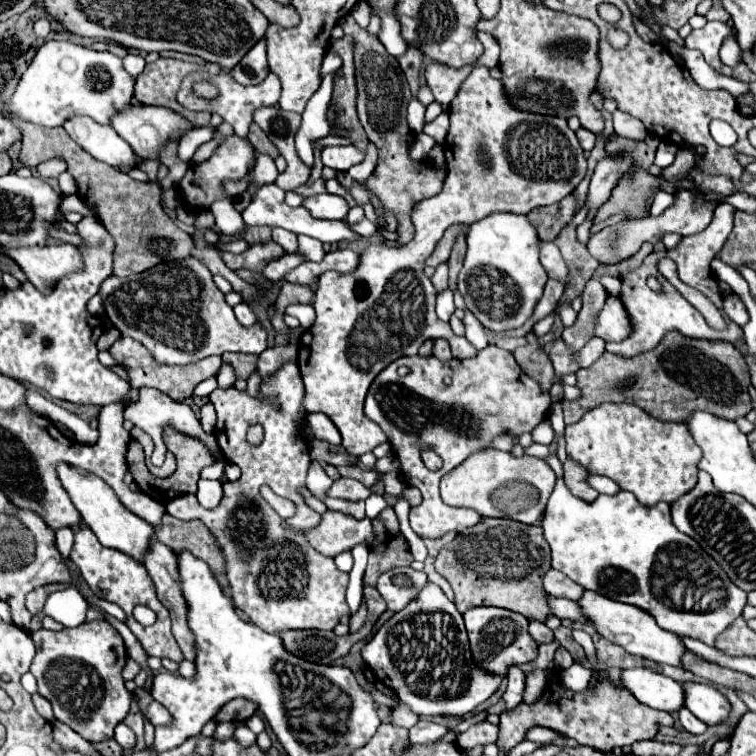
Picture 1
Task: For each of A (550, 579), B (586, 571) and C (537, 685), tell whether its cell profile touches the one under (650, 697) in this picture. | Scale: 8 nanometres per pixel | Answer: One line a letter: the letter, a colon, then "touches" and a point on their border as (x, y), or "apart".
A: apart
B: apart
C: apart

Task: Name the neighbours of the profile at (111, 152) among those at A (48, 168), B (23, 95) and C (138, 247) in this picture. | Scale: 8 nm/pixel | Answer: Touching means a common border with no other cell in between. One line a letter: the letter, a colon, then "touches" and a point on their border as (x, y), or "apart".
A: apart
B: touches (88, 116)
C: touches (86, 150)

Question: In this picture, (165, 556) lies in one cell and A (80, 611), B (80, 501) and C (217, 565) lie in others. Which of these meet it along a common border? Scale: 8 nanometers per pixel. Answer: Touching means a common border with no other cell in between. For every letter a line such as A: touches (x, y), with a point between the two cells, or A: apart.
A: apart
B: touches (146, 549)
C: touches (164, 544)

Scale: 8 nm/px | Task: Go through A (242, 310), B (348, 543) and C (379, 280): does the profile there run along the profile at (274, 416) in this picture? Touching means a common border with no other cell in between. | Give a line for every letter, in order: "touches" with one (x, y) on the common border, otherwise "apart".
A: apart
B: touches (314, 548)
C: touches (303, 387)

